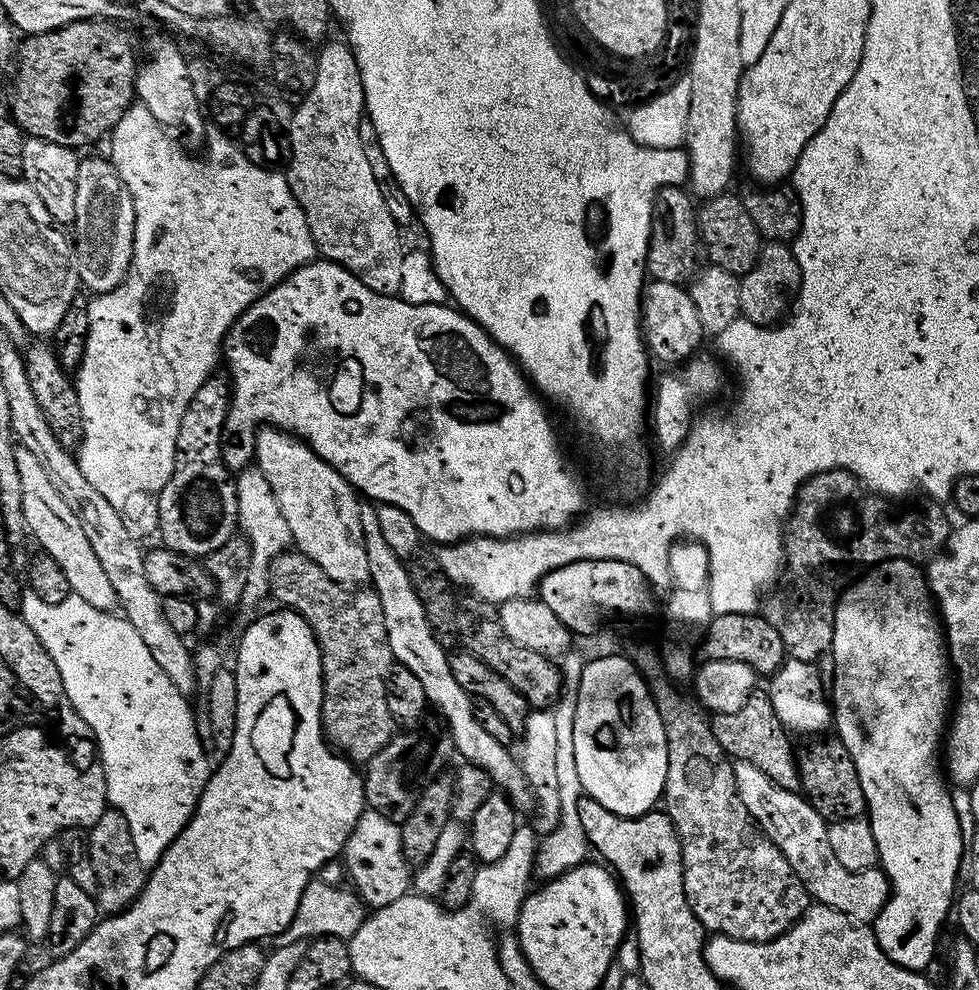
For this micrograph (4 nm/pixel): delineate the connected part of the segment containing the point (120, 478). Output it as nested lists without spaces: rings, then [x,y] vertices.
[[[134,102],[126,110],[126,114],[122,114],[122,118],[118,123],[112,127],[110,133],[110,153],[108,153],[109,159],[112,164],[119,171],[119,176],[123,180],[123,184],[130,190],[132,201],[134,202],[134,246],[132,247],[132,261],[128,267],[128,273],[124,275],[124,281],[118,285],[114,290],[109,292],[102,292],[93,295],[88,300],[88,317],[90,318],[90,326],[88,327],[88,337],[86,338],[86,350],[84,356],[80,359],[80,366],[74,373],[74,383],[76,386],[76,393],[78,394],[78,406],[82,410],[82,422],[84,423],[84,436],[80,440],[78,445],[78,463],[82,474],[86,474],[86,482],[90,482],[90,486],[94,486],[94,490],[98,490],[98,494],[102,494],[102,498],[106,498],[106,502],[110,502],[110,506],[114,506],[114,510],[118,510],[121,514],[129,514],[128,512],[144,512],[144,528],[148,532],[155,533],[157,531],[156,523],[158,522],[158,506],[156,500],[160,497],[160,491],[162,486],[166,486],[166,482],[170,478],[172,473],[172,467],[174,466],[174,458],[176,457],[176,439],[178,438],[178,426],[182,422],[182,414],[186,414],[186,406],[190,406],[190,398],[194,398],[194,390],[198,390],[198,386],[202,386],[202,382],[207,376],[213,375],[214,369],[212,368],[216,364],[216,356],[221,355],[222,345],[225,336],[228,335],[228,329],[231,328],[232,323],[242,315],[258,297],[263,296],[268,289],[274,287],[279,280],[285,280],[288,275],[291,274],[296,268],[302,267],[304,264],[309,263],[317,255],[316,244],[312,240],[312,235],[308,229],[308,223],[304,217],[304,212],[298,206],[298,202],[293,196],[293,192],[289,188],[287,177],[278,170],[260,168],[258,165],[250,162],[245,156],[244,149],[239,143],[232,137],[228,138],[227,133],[220,130],[212,130],[207,133],[204,142],[206,142],[207,154],[196,158],[190,156],[184,152],[180,145],[174,144],[171,136],[165,129],[164,125],[159,124],[154,118],[154,114],[150,114],[150,110],[146,106],[139,102]]]

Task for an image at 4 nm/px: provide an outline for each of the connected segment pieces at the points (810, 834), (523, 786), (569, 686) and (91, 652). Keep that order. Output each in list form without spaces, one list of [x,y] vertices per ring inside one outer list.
[[[750,762],[735,765],[736,785],[742,806],[751,814],[756,825],[782,850],[786,862],[806,886],[809,897],[817,904],[825,904],[857,922],[875,921],[876,915],[888,901],[890,881],[884,869],[877,866],[864,872],[851,872],[838,862],[828,837],[829,821],[824,820],[799,791],[791,792],[778,786],[758,766]]]
[[[361,503],[360,521],[366,546],[368,574],[382,602],[386,638],[390,642],[393,661],[399,667],[410,670],[410,674],[414,674],[422,682],[428,704],[432,708],[436,707],[448,723],[445,725],[447,732],[452,735],[453,749],[457,753],[461,752],[467,763],[476,764],[482,770],[486,770],[490,774],[493,785],[503,792],[517,809],[533,807],[534,797],[521,761],[513,753],[512,757],[506,745],[498,742],[498,738],[490,738],[490,734],[482,730],[482,722],[478,722],[472,709],[473,697],[458,684],[454,674],[451,673],[449,653],[444,653],[444,648],[440,645],[443,643],[433,633],[430,622],[426,618],[426,610],[408,576],[405,561],[398,554],[394,554],[394,550],[390,550],[389,543],[382,538],[375,503]]]
[[[577,650],[564,653],[559,661],[562,687],[560,695],[554,704],[552,717],[554,731],[558,737],[558,751],[554,754],[554,774],[558,774],[558,802],[560,803],[560,821],[556,828],[547,833],[548,837],[539,841],[534,861],[534,872],[540,878],[555,878],[568,872],[572,868],[585,863],[590,856],[590,845],[586,838],[586,830],[582,828],[582,818],[579,817],[578,806],[585,799],[584,787],[578,778],[578,765],[574,762],[574,714],[578,702],[578,690],[582,682],[582,674],[586,663],[586,656]]]
[[[31,590],[21,595],[18,615],[34,630],[46,654],[54,658],[54,666],[58,666],[58,674],[62,674],[66,698],[70,698],[74,710],[78,710],[96,737],[108,787],[108,803],[126,818],[135,853],[145,866],[155,864],[168,849],[168,843],[192,817],[208,781],[210,764],[208,768],[208,756],[200,741],[200,732],[202,737],[210,737],[207,715],[200,714],[197,720],[192,717],[189,697],[181,694],[170,678],[162,674],[162,666],[154,662],[154,654],[146,650],[146,642],[142,642],[138,630],[134,630],[123,615],[103,612],[90,606],[86,598],[73,595],[62,602],[42,602]]]

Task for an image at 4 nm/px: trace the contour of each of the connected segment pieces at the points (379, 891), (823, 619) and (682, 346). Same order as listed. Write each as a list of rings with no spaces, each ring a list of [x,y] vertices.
[[[366,808],[355,823],[354,830],[351,831],[350,838],[347,840],[342,853],[342,860],[349,881],[354,882],[353,887],[361,898],[362,902],[373,909],[381,908],[396,902],[398,898],[407,895],[412,884],[412,872],[404,851],[401,846],[401,832],[399,825],[377,811]]]
[[[833,468],[830,472],[817,472],[801,484],[796,502],[792,505],[792,515],[786,521],[784,532],[786,579],[763,601],[762,614],[770,626],[782,634],[784,651],[793,660],[813,663],[824,653],[831,653],[836,603],[853,581],[886,560],[931,562],[938,553],[944,551],[948,543],[950,524],[944,521],[944,512],[940,509],[943,507],[932,506],[936,508],[924,513],[908,512],[901,520],[872,520],[861,488],[860,481],[852,473],[842,468]]]
[[[649,279],[644,286],[644,295],[640,298],[640,327],[645,345],[653,357],[656,356],[664,364],[676,364],[680,366],[689,358],[697,355],[696,347],[700,339],[706,336],[702,326],[702,318],[698,318],[698,306],[694,306],[694,298],[687,287],[674,282],[662,282],[661,280]]]

